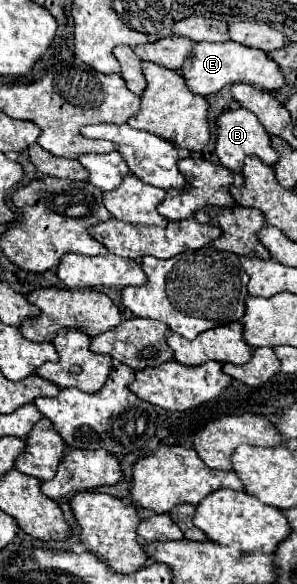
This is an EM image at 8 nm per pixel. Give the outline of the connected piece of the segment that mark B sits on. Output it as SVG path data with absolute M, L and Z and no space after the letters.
M235 108L235 110L225 110L215 118L217 124L217 144L215 144L215 154L219 162L233 172L241 172L241 160L245 156L257 156L263 164L271 166L277 160L277 152L269 144L269 134L261 130L261 122L257 122L255 114L249 114L245 108Z

